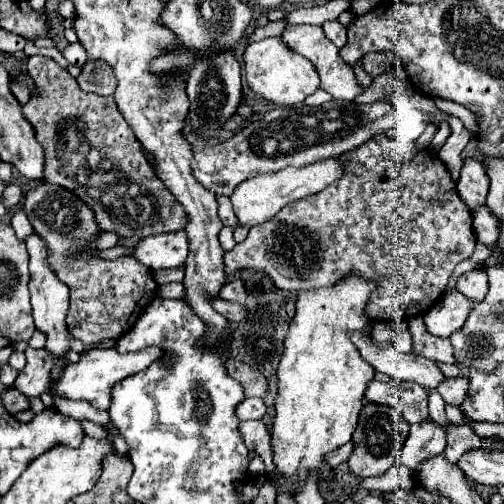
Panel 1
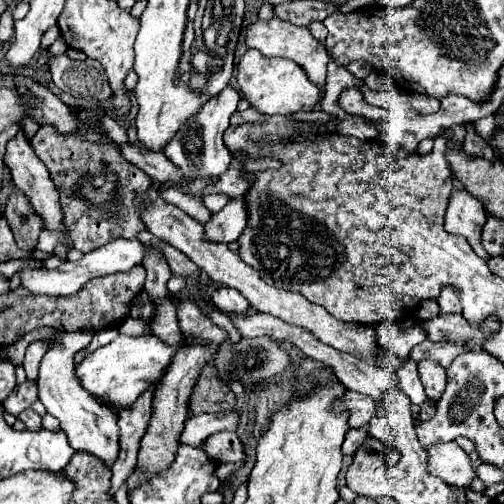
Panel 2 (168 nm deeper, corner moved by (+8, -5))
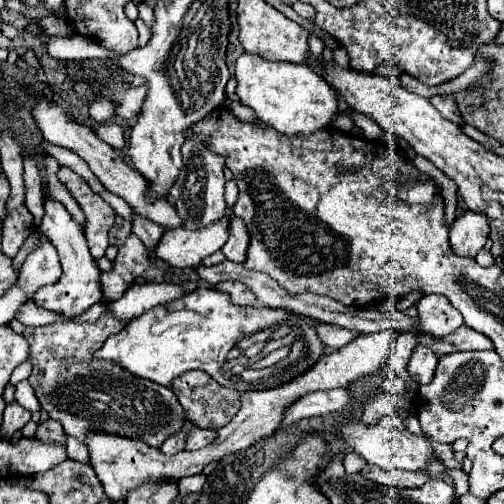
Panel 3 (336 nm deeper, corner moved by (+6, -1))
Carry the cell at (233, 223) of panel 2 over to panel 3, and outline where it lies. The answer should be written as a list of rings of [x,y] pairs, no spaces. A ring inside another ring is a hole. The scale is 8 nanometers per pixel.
[[[230,217],[200,231],[188,231],[182,227],[166,229],[158,247],[154,249],[154,255],[176,269],[198,267],[204,257],[216,253],[226,243],[228,221]]]

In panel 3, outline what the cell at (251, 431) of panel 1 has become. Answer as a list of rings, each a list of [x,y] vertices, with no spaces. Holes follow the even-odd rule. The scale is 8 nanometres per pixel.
[[[194,429],[194,431],[190,431],[190,439],[186,439],[186,447],[184,449],[196,451],[196,449],[206,447],[214,439],[216,439],[216,431],[210,431],[210,429]]]

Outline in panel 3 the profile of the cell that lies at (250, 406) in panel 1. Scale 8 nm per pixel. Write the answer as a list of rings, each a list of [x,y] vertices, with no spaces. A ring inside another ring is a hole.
[[[186,421],[184,429],[182,429],[180,433],[170,435],[170,437],[160,445],[160,451],[162,451],[162,453],[180,453],[180,451],[184,449],[184,437],[188,435],[188,431],[190,431],[192,427],[194,427],[194,425],[192,425],[190,421]]]

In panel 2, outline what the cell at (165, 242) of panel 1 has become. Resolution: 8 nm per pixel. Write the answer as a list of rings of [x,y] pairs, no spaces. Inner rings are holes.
[[[116,239],[106,243],[104,247],[98,247],[96,251],[84,255],[80,261],[76,263],[64,263],[62,267],[50,271],[50,269],[22,269],[22,285],[38,295],[74,295],[76,291],[82,289],[84,283],[88,283],[88,279],[96,279],[102,275],[110,275],[116,271],[130,271],[132,267],[140,265],[144,261],[146,255],[146,247],[138,241],[138,239]]]

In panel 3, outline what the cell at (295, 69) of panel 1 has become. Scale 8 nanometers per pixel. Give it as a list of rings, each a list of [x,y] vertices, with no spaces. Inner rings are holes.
[[[244,53],[236,61],[236,95],[240,103],[254,109],[256,117],[280,131],[282,135],[310,135],[330,125],[330,119],[338,113],[336,91],[308,65],[296,65],[286,61],[268,61],[260,55]]]

